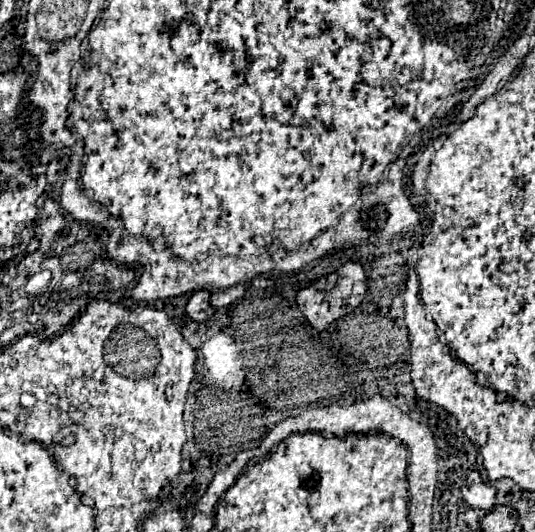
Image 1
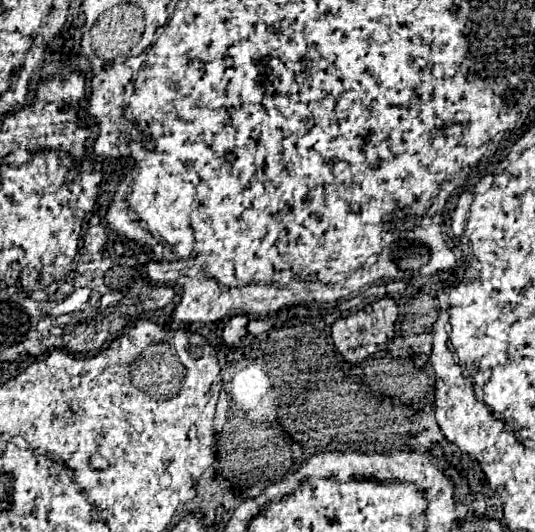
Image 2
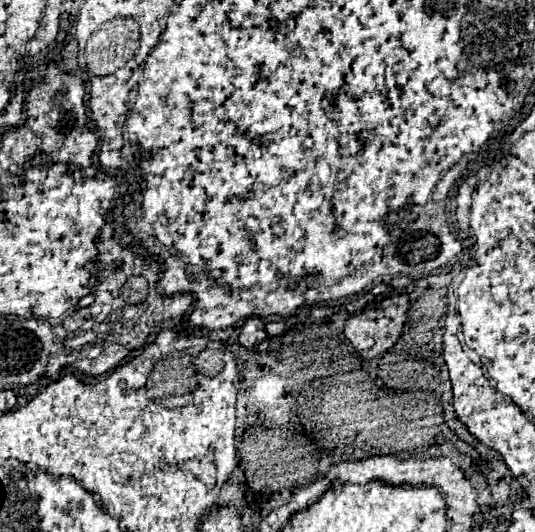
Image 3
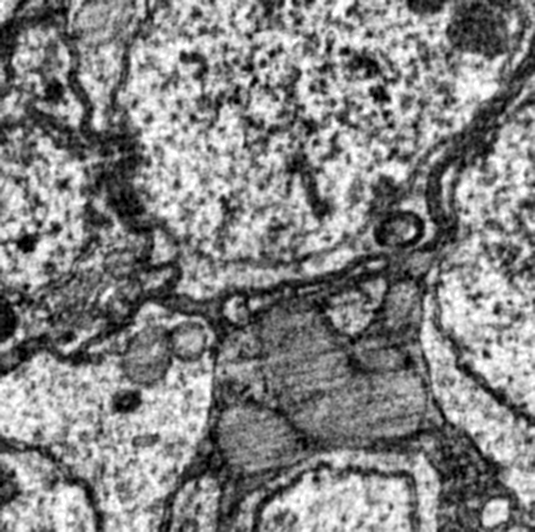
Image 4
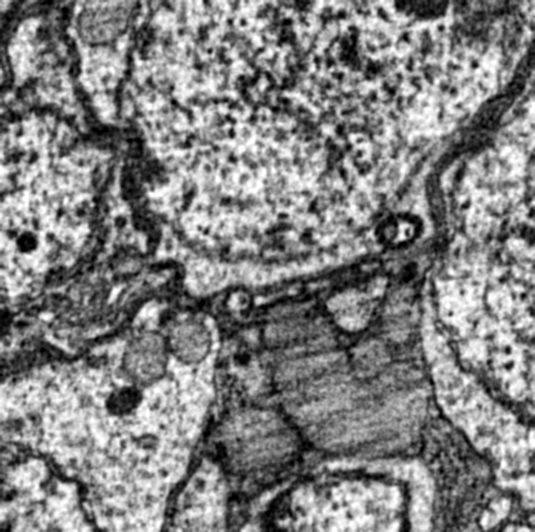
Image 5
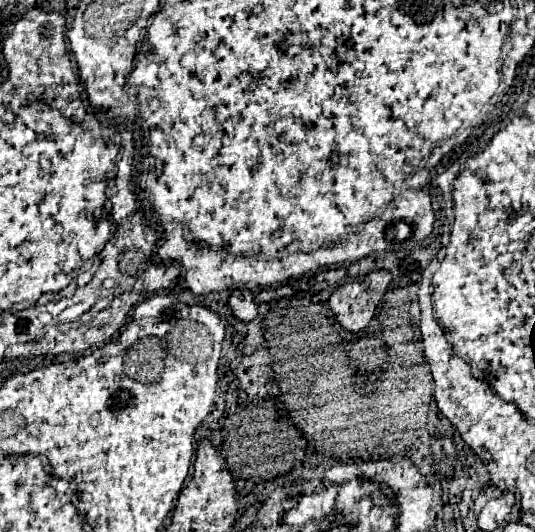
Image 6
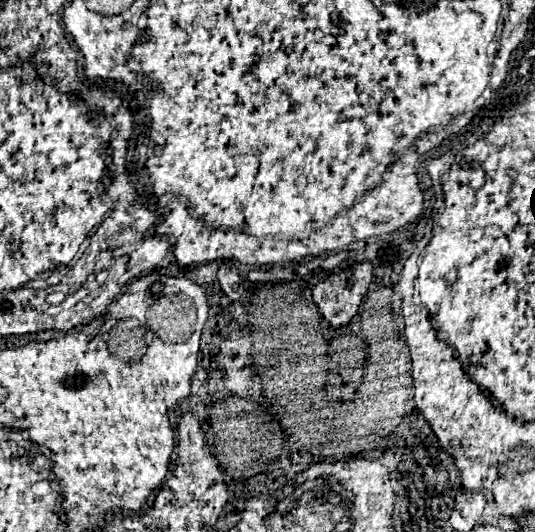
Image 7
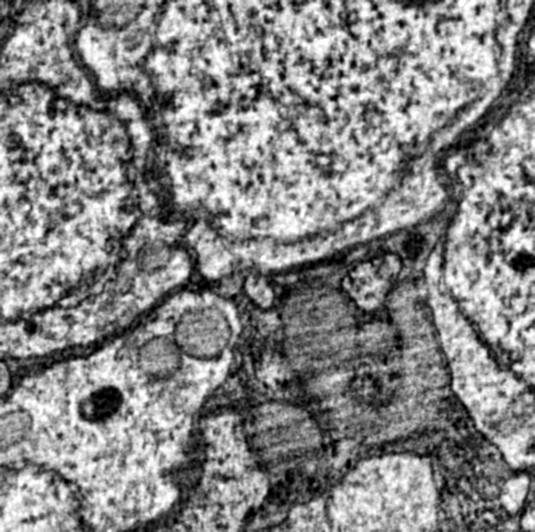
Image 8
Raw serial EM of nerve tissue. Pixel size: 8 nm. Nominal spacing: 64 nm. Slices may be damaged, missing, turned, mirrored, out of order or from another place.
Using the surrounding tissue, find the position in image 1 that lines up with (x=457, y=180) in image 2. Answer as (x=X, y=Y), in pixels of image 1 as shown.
(x=414, y=138)

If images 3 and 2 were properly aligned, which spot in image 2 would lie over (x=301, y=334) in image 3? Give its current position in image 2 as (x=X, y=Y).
(x=288, y=332)

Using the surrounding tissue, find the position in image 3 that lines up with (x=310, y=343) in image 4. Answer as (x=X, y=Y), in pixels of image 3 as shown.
(x=333, y=363)

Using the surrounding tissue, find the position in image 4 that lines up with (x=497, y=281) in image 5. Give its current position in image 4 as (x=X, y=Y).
(x=497, y=281)

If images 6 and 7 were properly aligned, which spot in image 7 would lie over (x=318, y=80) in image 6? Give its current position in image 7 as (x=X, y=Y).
(x=307, y=64)

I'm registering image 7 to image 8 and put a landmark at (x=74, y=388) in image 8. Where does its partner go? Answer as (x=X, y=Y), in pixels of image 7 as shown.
(x=45, y=366)

